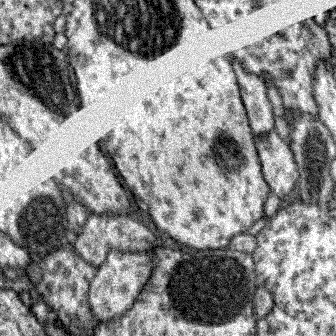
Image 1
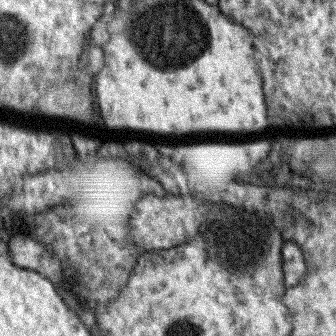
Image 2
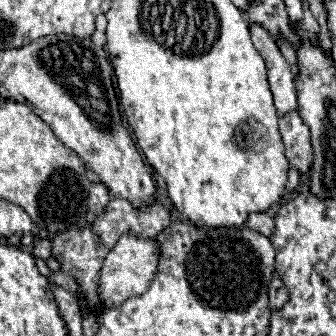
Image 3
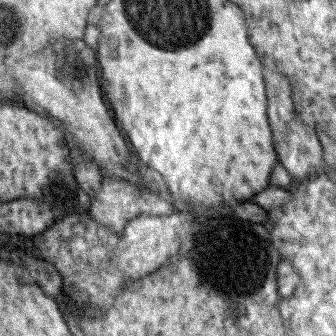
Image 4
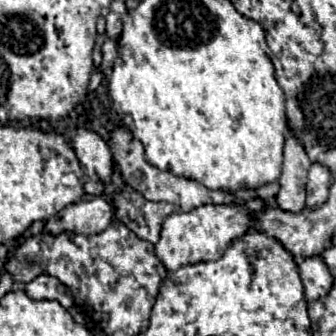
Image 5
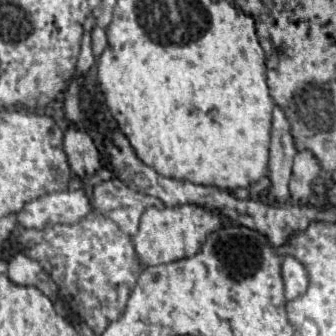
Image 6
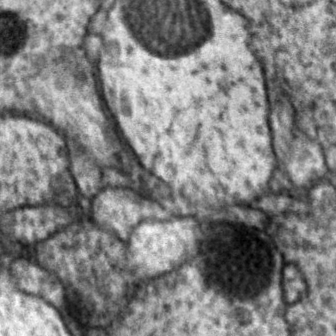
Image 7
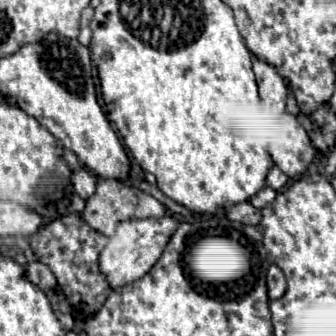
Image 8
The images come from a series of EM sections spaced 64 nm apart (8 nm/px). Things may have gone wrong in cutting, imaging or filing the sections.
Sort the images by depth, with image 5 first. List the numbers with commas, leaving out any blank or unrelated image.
5, 6, 2, 7, 4, 8, 1, 3

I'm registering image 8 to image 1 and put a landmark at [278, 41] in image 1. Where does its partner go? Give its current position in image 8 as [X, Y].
[288, 15]

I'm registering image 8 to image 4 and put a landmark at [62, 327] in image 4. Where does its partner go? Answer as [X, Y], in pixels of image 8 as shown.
[54, 328]

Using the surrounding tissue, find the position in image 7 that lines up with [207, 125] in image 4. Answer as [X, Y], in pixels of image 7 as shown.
[208, 131]

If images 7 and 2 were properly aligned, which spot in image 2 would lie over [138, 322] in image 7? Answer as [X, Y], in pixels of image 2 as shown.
[135, 296]

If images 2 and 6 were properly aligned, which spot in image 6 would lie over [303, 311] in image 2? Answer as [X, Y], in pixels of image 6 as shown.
[302, 321]

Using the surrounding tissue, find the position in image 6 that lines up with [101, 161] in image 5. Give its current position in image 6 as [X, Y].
[87, 151]

